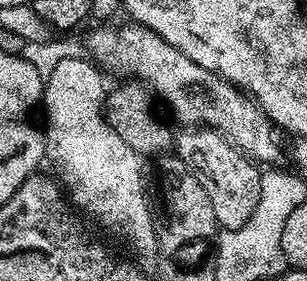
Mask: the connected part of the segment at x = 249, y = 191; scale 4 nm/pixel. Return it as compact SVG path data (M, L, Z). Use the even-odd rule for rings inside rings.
M184 129L175 136L174 151L190 170L202 181L210 202L214 204L214 217L223 230L238 229L250 221L250 213L258 206L261 168L242 154L221 131L211 129Z

